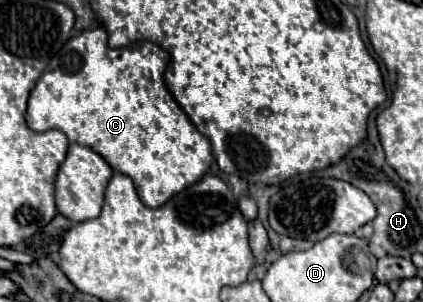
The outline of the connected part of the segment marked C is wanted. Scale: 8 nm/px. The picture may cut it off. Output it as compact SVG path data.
M103 27L99 29L93 29L93 31L85 31L73 39L67 41L67 45L63 45L63 49L49 61L45 73L41 75L41 79L37 81L37 85L33 87L31 95L29 95L29 103L27 103L27 113L25 113L25 119L27 119L27 125L33 129L33 131L49 131L49 129L59 129L67 135L69 143L79 143L79 145L85 145L89 149L93 149L95 153L99 153L109 165L113 171L117 173L123 173L127 177L131 177L135 189L137 189L137 195L139 199L151 207L151 209L157 209L161 207L163 203L167 203L173 195L177 195L179 191L187 189L189 185L197 183L211 167L213 163L213 155L211 155L211 143L191 125L191 121L187 119L187 115L183 113L183 109L179 107L179 103L173 99L173 95L167 91L165 87L165 81L163 81L163 73L165 73L165 67L169 63L169 53L165 49L161 49L159 45L151 43L151 41L137 41L129 47L119 47L119 49L109 49L107 45L107 33Z

